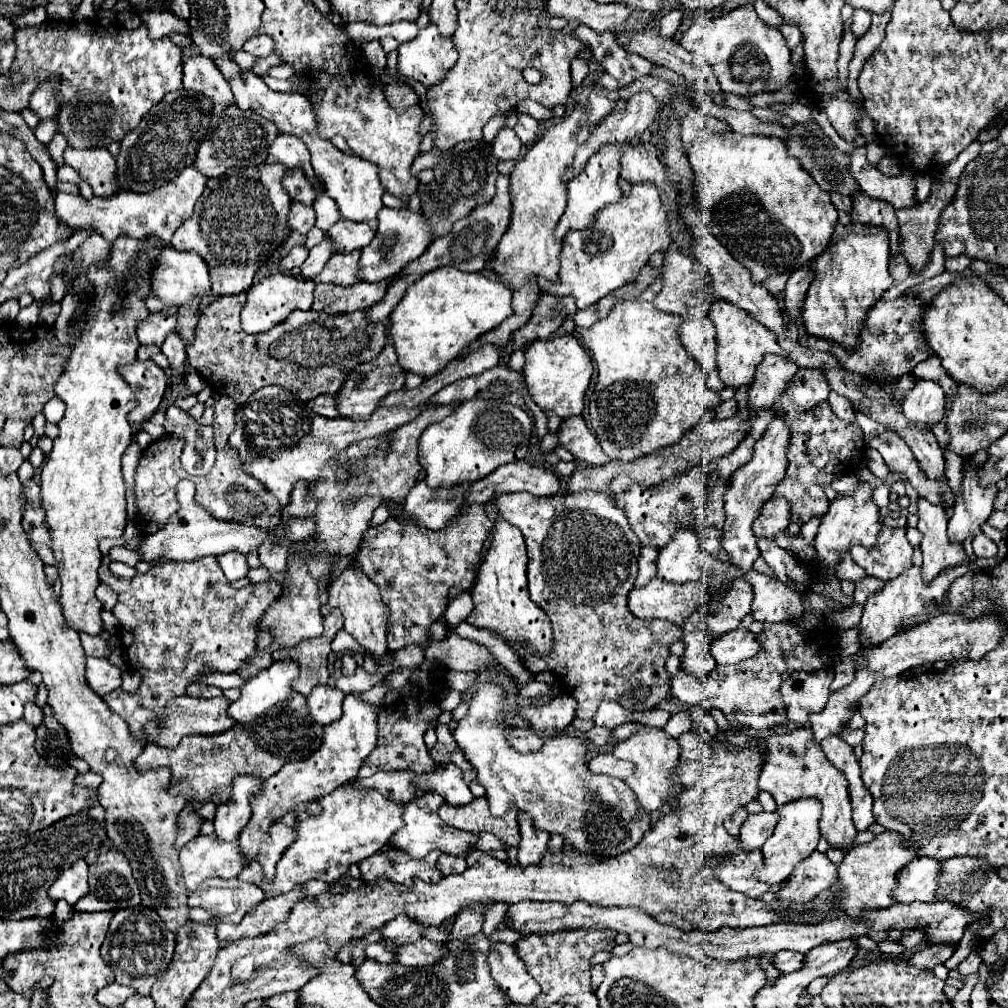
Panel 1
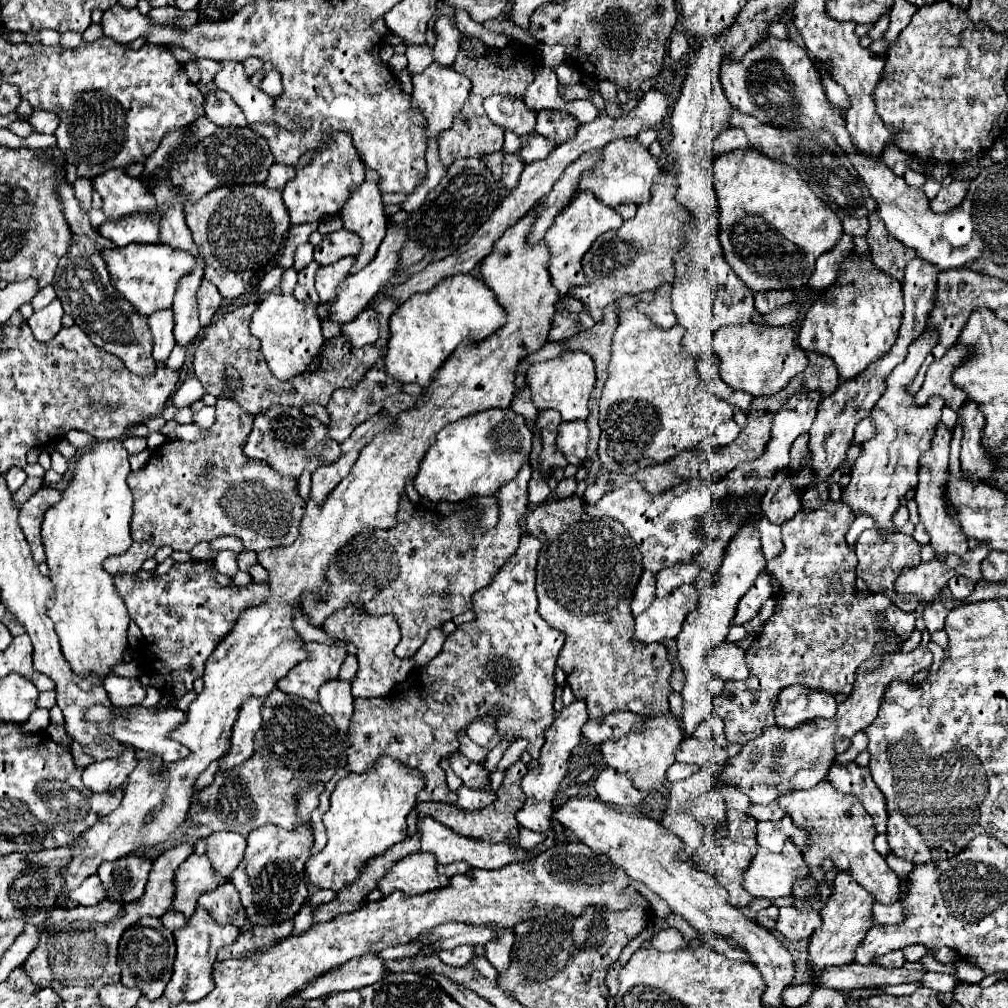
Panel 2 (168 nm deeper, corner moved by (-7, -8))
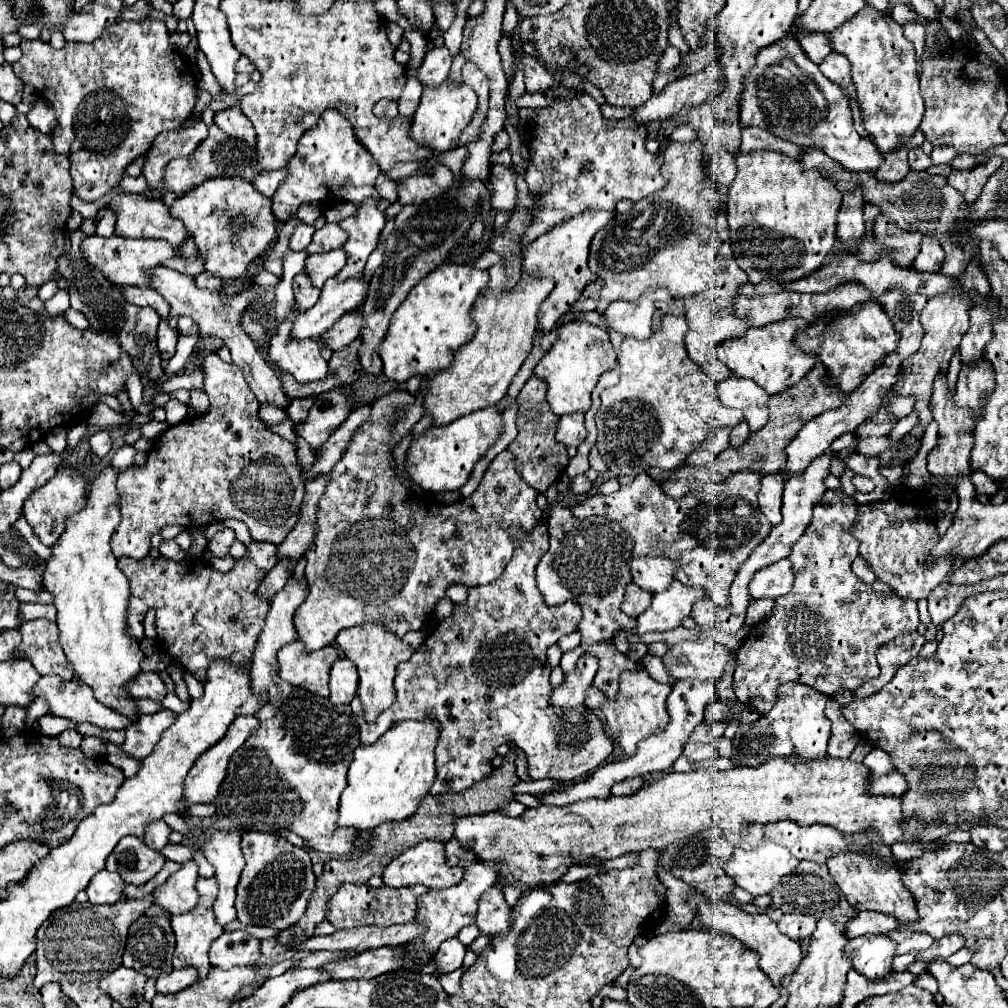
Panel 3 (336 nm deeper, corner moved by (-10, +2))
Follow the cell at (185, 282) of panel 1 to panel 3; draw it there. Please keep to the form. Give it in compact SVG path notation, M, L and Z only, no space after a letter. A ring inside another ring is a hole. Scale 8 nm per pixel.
M90 235L86 237L86 241L82 241L82 253L86 253L86 259L94 261L94 265L98 265L98 269L102 269L102 273L106 273L106 277L110 277L116 285L134 285L148 289L152 289L150 271L176 255L174 247L166 239L130 239L118 235L112 235L108 239Z

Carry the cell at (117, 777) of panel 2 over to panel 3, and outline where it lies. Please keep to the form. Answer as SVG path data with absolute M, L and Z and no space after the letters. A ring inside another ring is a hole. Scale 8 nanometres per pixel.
M168 709L162 713L138 717L134 725L126 727L126 741L120 745L120 749L132 759L142 761L158 743L162 731L172 725L172 721L174 721L174 713Z

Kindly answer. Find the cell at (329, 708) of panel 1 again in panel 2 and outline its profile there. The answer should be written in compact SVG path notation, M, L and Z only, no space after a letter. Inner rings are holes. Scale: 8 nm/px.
M333 679L321 685L319 689L319 703L327 715L333 717L335 725L341 731L349 729L349 721L353 715L353 695L351 695L351 683Z

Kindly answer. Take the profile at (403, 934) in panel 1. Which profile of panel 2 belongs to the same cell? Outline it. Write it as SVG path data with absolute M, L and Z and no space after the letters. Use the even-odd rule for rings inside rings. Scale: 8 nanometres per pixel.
M367 953L359 959L351 959L347 961L347 965L337 967L335 971L327 971L327 975L321 975L319 979L315 979L315 983L311 983L311 987L305 987L303 991L299 991L299 995L291 995L291 997L299 997L305 1001L329 995L329 993L339 993L339 991L351 991L351 989L359 989L365 985L373 985L377 981L381 981L385 977L385 967L383 967L383 959L377 959L377 953Z

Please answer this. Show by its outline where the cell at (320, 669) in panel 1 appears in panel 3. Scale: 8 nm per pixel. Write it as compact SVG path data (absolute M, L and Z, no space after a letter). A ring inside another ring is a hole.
M294 641L278 651L278 675L296 687L328 697L328 673L340 659L334 647L322 647L306 653L302 641Z

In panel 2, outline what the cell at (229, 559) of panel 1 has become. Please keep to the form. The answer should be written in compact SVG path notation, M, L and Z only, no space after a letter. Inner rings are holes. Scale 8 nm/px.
M219 551L217 557L215 557L215 567L217 567L219 573L223 573L227 577L235 575L239 571L239 567L237 567L237 553L233 553L233 551Z

